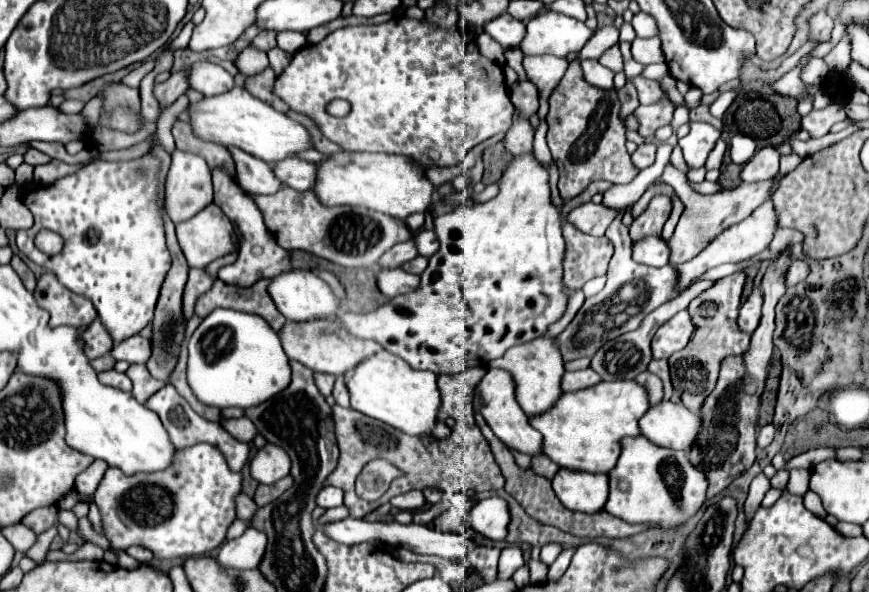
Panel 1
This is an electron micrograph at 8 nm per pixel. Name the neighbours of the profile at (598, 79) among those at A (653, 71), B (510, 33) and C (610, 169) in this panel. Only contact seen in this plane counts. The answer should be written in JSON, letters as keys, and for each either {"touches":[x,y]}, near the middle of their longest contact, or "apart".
{"A":"apart","B":"apart","C":{"touches":[591,83]}}

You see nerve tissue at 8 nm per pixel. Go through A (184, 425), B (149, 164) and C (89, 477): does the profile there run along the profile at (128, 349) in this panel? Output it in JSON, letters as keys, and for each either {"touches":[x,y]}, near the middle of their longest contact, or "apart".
{"A":"apart","B":{"touches":[127,337]},"C":"apart"}

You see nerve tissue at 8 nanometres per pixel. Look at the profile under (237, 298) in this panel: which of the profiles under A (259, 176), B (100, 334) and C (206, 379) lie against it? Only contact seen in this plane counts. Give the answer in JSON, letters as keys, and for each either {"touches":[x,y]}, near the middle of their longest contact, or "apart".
{"A":"apart","B":"apart","C":{"touches":[245,312]}}

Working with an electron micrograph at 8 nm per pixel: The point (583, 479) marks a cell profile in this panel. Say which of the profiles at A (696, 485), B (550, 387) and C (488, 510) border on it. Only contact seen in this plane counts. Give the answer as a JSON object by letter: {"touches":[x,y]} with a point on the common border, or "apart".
{"A":{"touches":[608,493]},"B":"apart","C":"apart"}

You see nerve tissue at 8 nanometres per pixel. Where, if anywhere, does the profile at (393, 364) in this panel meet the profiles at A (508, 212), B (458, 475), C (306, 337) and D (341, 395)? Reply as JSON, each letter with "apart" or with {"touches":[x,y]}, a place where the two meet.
{"A":{"touches":[409,363]},"B":{"touches":[388,424]},"C":{"touches":[362,362]},"D":{"touches":[347,390]}}

